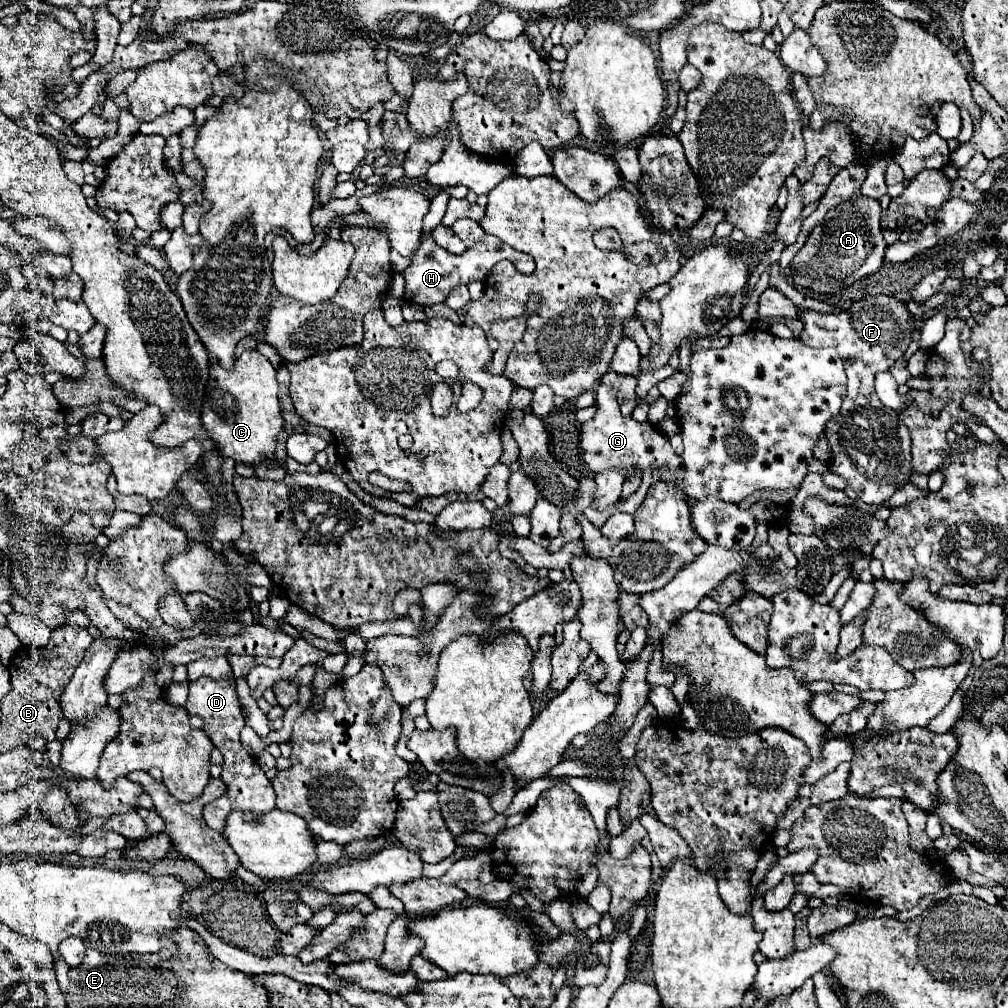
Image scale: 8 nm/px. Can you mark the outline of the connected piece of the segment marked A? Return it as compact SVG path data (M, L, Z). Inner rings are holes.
M857 195L853 201L829 211L825 221L815 227L789 265L793 285L813 289L821 295L835 295L845 287L851 287L855 281L875 273L883 263L887 247L883 233L877 227L877 215L881 215L879 201L863 195Z

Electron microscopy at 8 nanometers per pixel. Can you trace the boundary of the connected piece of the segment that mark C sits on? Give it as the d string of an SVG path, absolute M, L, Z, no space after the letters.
M243 351L233 371L225 371L219 363L213 363L209 375L201 421L209 437L219 445L221 455L245 465L257 465L271 457L283 427L283 417L277 399L275 369L269 359L259 351Z

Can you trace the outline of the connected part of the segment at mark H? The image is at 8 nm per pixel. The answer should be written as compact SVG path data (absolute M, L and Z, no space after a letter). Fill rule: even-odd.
M485 235L483 243L477 243L477 245L469 247L461 255L453 255L447 249L439 247L431 237L425 237L421 241L419 249L413 253L409 267L403 271L403 277L407 281L407 285L405 285L405 299L411 301L411 303L417 303L421 307L443 303L447 299L447 295L455 287L459 287L461 283L467 285L471 281L485 281L485 277L489 275L491 267L497 261L507 259L513 253L515 251L509 245L505 245L501 239L497 239L493 235Z

